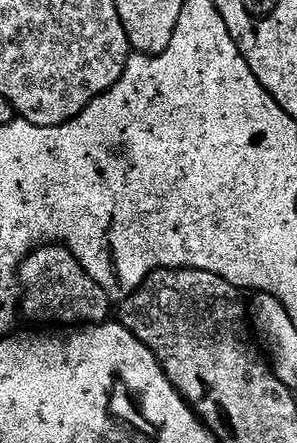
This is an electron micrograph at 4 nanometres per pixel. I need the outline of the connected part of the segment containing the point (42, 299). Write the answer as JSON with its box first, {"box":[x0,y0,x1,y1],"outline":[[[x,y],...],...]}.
{"box":[19,245,113,327],"outline":[[[41,245],[30,253],[20,265],[20,304],[19,308],[40,327],[79,327],[81,325],[103,325],[109,320],[108,312],[113,312],[113,302],[109,301],[106,291],[86,275],[82,263],[63,245]]]}

